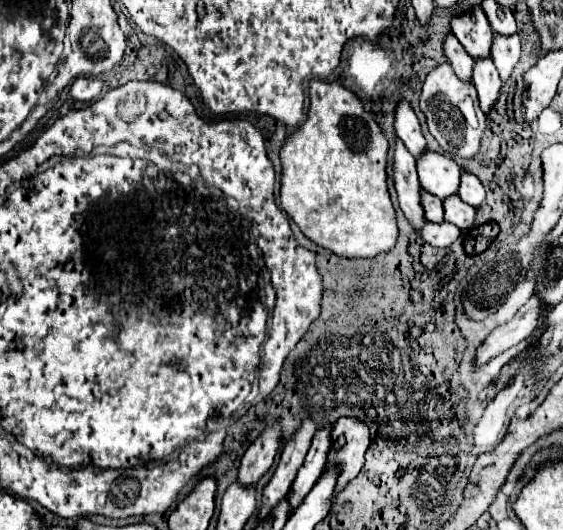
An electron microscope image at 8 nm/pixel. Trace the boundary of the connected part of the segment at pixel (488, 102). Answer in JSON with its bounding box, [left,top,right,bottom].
[473,59,501,115]

